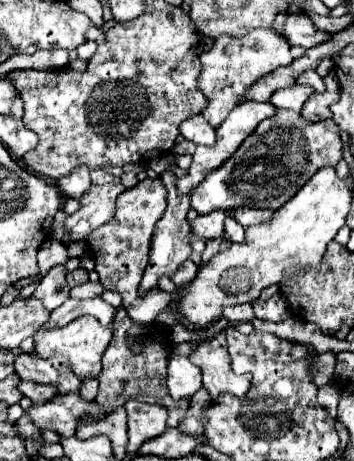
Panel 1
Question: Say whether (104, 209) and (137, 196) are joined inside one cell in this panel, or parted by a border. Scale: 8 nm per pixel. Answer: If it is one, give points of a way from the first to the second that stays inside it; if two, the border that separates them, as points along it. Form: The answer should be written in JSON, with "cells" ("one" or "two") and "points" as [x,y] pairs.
{"cells":"two","points":[[86,240],[86,237],[92,231],[112,221],[115,215],[116,199],[125,190]]}

